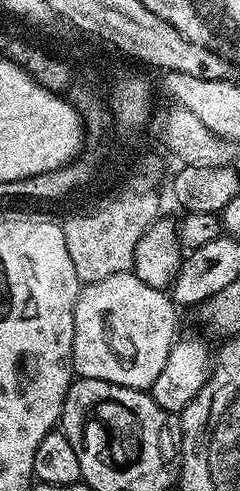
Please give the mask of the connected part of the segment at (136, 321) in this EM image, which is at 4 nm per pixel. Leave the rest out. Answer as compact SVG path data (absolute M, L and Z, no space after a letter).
M133 270L111 274L111 278L84 285L75 302L74 373L80 378L99 378L128 388L152 389L155 378L159 378L163 366L167 366L169 351L178 335L176 311L172 299L162 289L147 285Z

